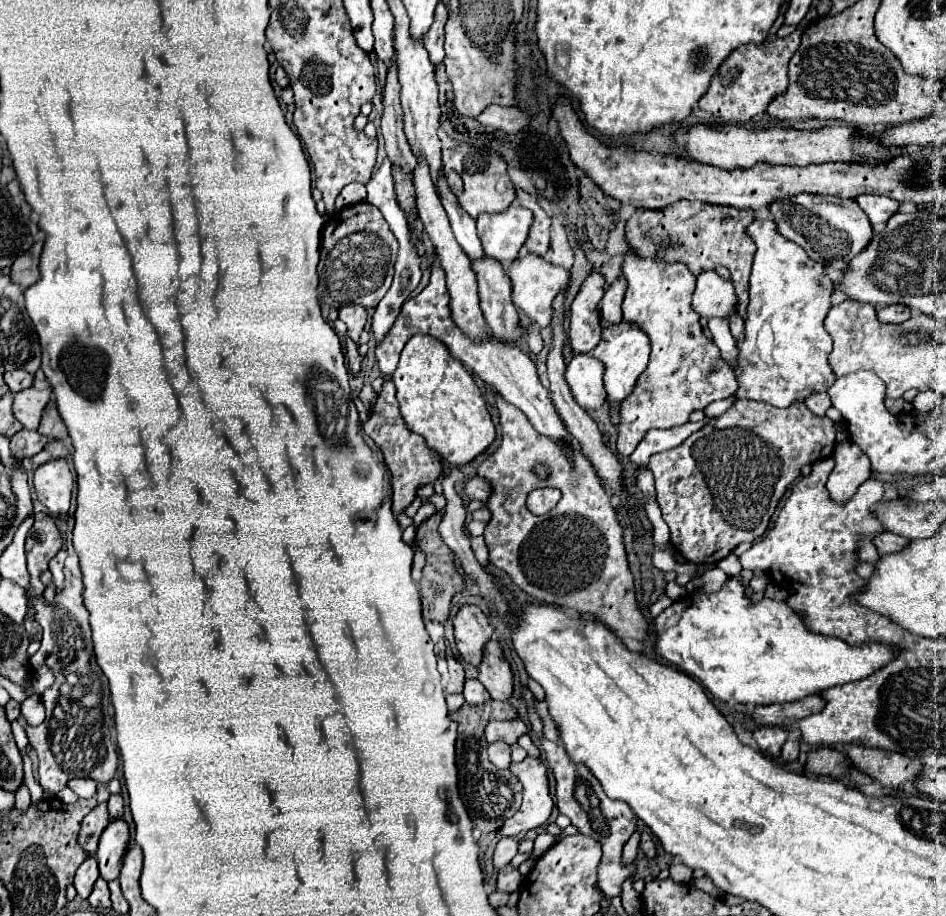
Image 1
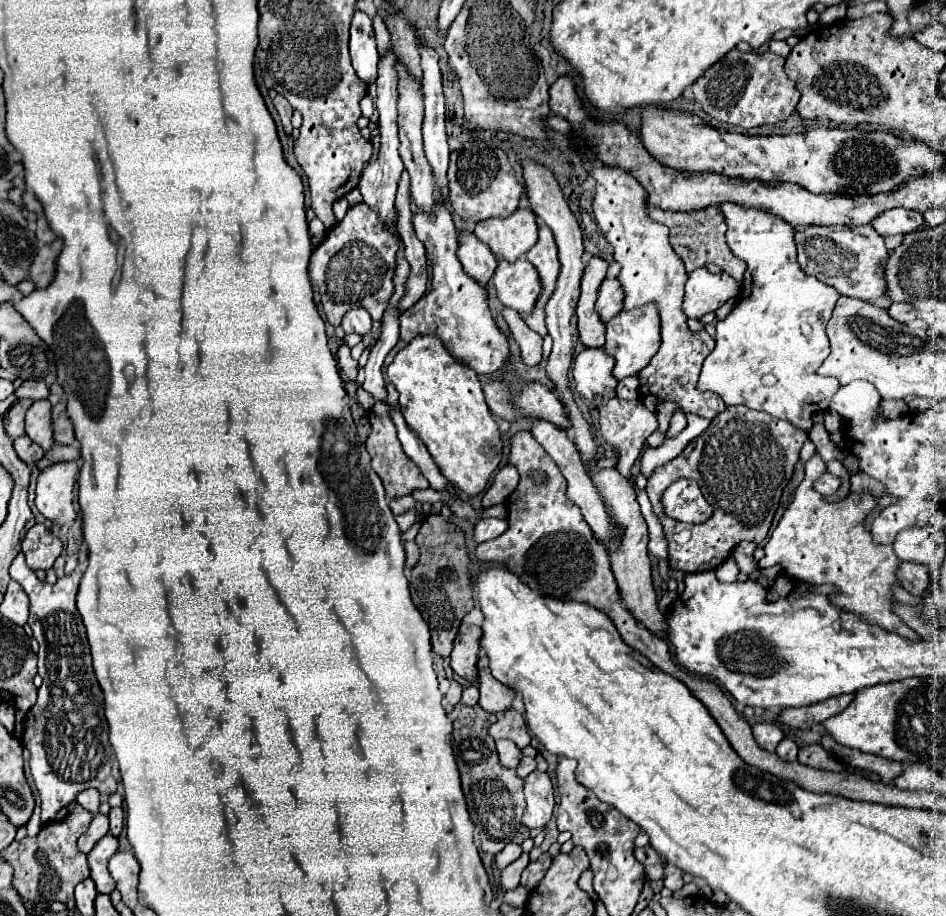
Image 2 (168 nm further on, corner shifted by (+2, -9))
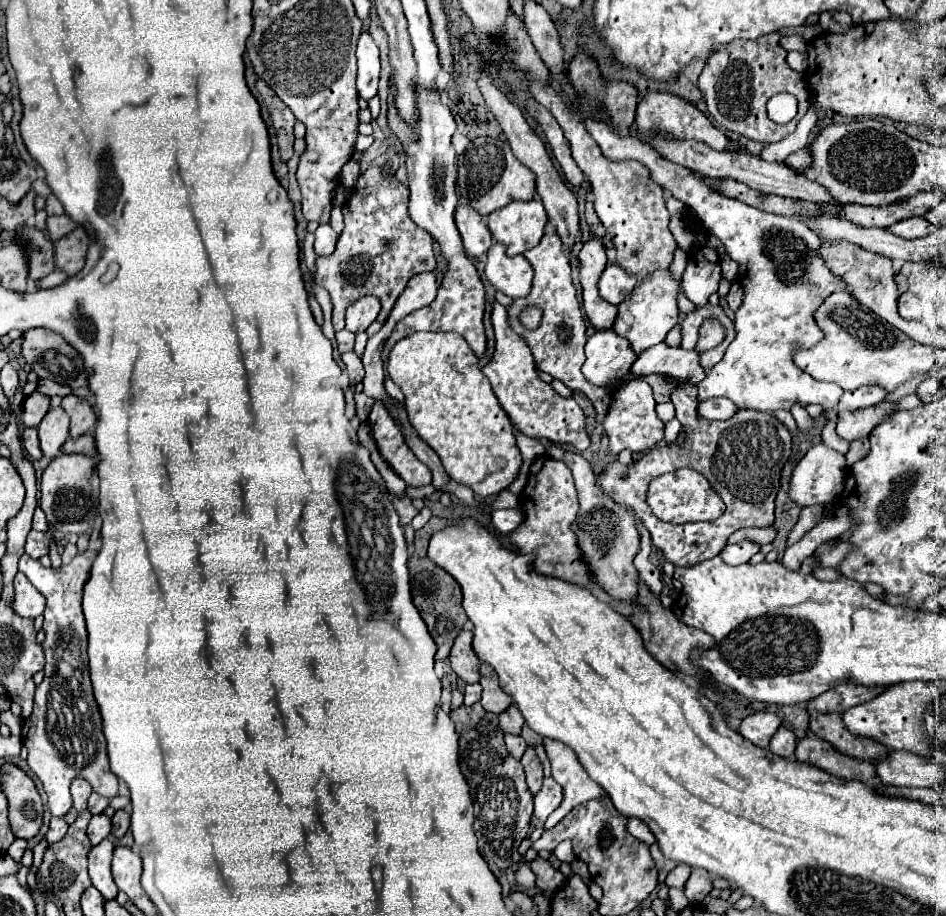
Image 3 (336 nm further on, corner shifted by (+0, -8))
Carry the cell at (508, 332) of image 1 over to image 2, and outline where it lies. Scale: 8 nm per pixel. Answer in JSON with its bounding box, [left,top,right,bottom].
[458,231,498,287]

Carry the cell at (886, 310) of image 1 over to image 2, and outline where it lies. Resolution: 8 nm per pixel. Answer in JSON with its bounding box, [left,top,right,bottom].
[888,303,914,323]

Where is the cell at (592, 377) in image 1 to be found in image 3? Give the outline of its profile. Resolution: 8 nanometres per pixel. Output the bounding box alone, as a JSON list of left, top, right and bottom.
[582,328,638,386]

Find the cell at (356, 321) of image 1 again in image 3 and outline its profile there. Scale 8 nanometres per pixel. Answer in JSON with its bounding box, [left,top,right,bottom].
[346,296,380,334]

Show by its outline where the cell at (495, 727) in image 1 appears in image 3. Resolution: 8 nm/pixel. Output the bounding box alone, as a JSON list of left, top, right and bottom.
[500,704,524,734]

